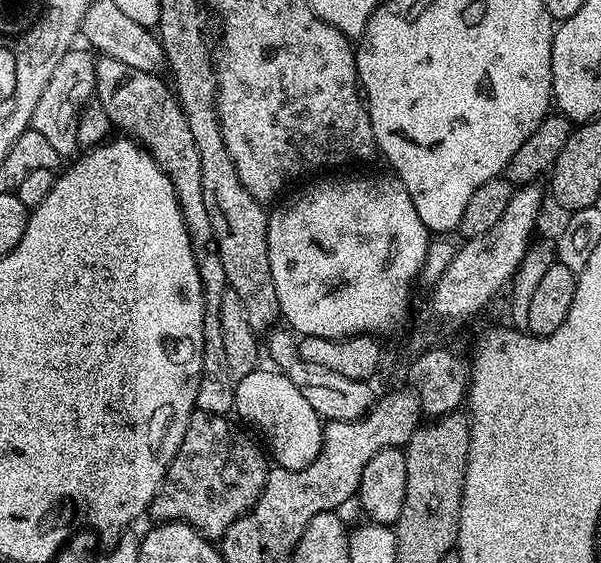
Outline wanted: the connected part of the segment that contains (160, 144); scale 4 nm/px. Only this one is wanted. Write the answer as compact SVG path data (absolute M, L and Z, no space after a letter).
M100 56L96 62L96 90L94 93L95 99L102 106L102 110L106 110L106 114L110 114L110 122L113 129L119 130L120 128L125 137L131 138L136 143L141 144L142 147L147 148L148 152L154 158L154 162L158 162L160 169L167 174L170 178L170 182L174 186L176 191L176 197L178 198L178 206L180 207L180 213L182 218L186 222L186 230L190 234L190 242L192 243L192 249L194 250L194 262L198 266L198 278L202 278L202 290L204 291L204 349L202 350L202 371L200 371L200 381L198 382L198 398L196 399L196 407L202 412L214 412L217 414L228 414L236 407L236 385L230 374L230 366L226 362L226 345L222 342L222 302L226 299L226 293L229 291L228 279L226 278L226 270L222 266L222 258L218 254L218 246L216 245L216 239L214 238L214 230L210 226L210 214L206 214L206 198L202 198L202 161L198 159L198 146L194 146L194 138L190 134L190 125L186 123L186 114L182 110L179 100L176 99L173 89L168 88L160 81L161 77L154 72L147 72L146 70L134 70L134 66L126 66L126 62L118 62L118 58L110 58L109 56Z

